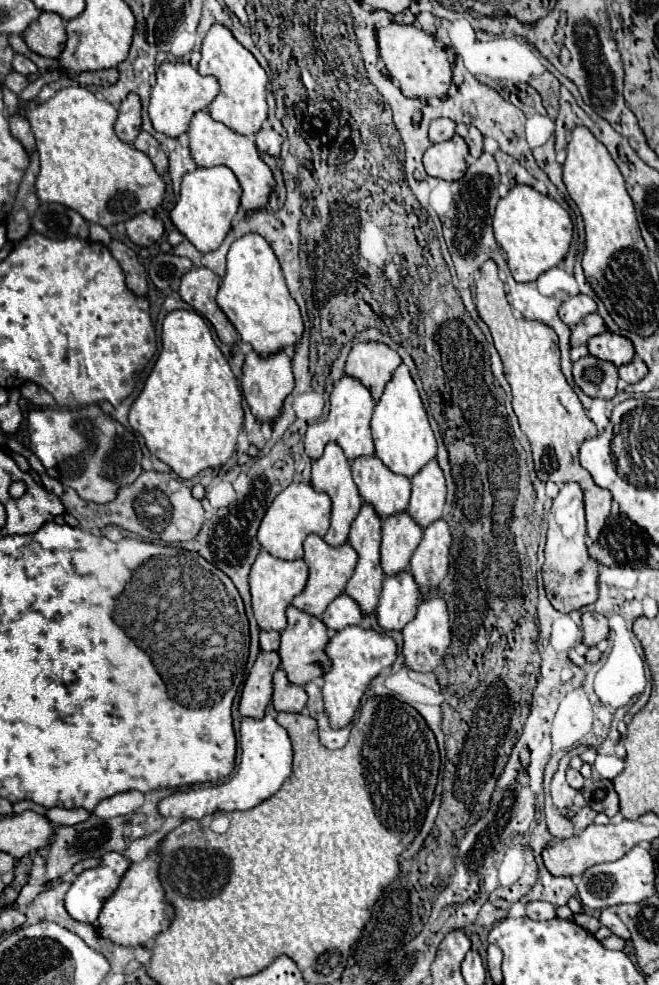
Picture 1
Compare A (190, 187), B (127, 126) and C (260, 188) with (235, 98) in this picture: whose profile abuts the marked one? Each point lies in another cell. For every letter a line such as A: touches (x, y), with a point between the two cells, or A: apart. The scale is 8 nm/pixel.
A: apart
B: apart
C: touches (228, 127)

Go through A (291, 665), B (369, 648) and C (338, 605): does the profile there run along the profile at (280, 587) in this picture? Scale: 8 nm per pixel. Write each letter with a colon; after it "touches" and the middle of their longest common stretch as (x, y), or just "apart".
A: touches (286, 617)
B: apart
C: apart

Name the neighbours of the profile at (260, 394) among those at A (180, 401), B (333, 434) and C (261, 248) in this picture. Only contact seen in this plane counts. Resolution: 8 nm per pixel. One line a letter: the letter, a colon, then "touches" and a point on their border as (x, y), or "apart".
A: touches (241, 393)
B: apart
C: touches (266, 356)

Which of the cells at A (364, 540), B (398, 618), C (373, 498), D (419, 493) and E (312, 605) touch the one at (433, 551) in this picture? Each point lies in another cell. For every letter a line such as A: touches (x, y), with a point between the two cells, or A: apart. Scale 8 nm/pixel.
A: apart
B: touches (415, 582)
C: apart
D: touches (433, 521)
E: apart

